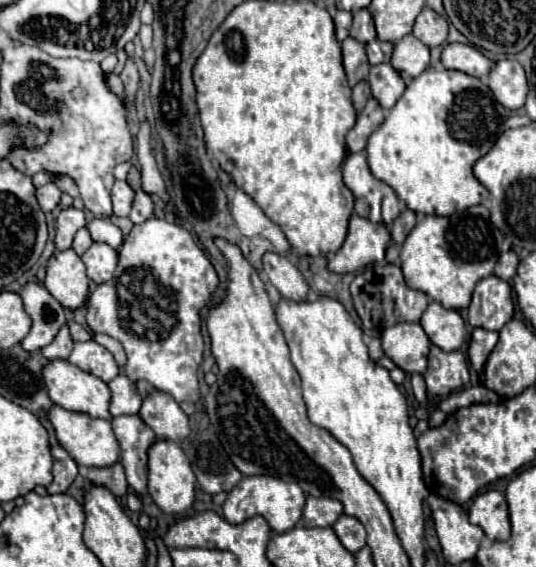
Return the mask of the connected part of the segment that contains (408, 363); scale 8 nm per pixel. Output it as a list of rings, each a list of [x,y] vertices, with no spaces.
[[[403,323],[383,329],[381,343],[383,353],[405,373],[425,371],[431,341],[419,323]]]

